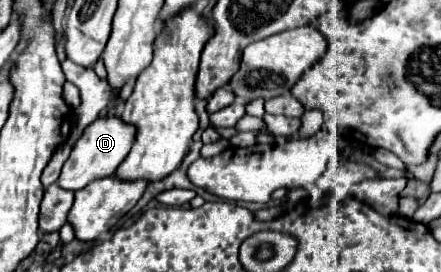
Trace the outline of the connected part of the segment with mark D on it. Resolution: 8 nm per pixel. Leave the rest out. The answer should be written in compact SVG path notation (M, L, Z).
M96 119L96 123L92 123L92 127L84 131L80 143L76 143L76 147L72 149L68 163L64 163L62 167L58 185L68 191L78 191L96 179L110 177L112 171L116 171L116 163L120 163L120 159L128 155L128 147L132 147L132 131L128 131L128 127L120 123L120 119Z

